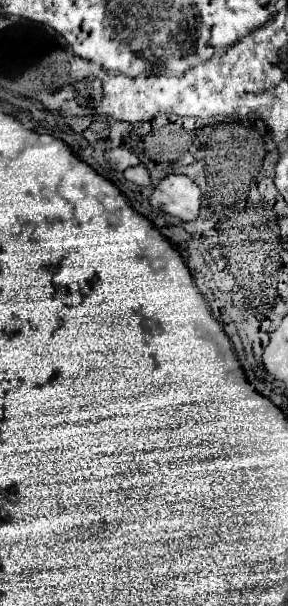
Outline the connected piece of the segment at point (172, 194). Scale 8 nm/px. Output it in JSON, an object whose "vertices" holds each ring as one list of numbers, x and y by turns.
{"vertices":[[166,175,150,195,150,205,182,221,192,221,200,211,200,187,186,175]]}

